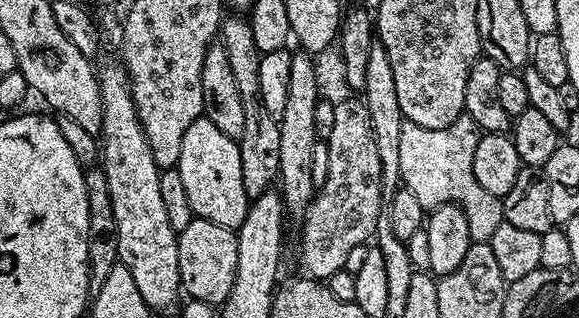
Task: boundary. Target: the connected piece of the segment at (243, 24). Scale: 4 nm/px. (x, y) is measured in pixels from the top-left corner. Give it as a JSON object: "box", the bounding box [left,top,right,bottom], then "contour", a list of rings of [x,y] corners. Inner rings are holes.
{"box":[220,16,280,200],"contour":[[[230,16],[223,19],[220,27],[220,44],[228,53],[228,60],[231,61],[232,72],[235,74],[236,86],[239,89],[240,100],[243,101],[244,109],[244,127],[243,135],[238,140],[238,147],[240,148],[241,158],[241,175],[243,177],[244,192],[247,198],[253,200],[259,198],[277,181],[279,177],[280,166],[280,130],[279,121],[272,117],[264,106],[263,98],[260,96],[260,70],[259,60],[261,54],[256,48],[256,42],[252,37],[252,30],[249,21],[242,16],[234,16],[238,18],[230,18]]]}

